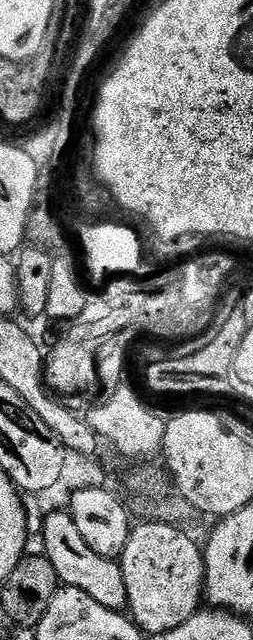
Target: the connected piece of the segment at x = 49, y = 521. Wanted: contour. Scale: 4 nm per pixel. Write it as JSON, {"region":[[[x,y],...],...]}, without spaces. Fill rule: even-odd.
{"region":[[[49,511],[44,518],[44,555],[54,566],[61,585],[66,588],[77,588],[82,594],[90,594],[94,602],[106,606],[106,610],[124,612],[128,606],[126,598],[126,578],[122,578],[122,570],[116,560],[102,558],[78,534],[78,526],[74,526],[71,511]]]}

